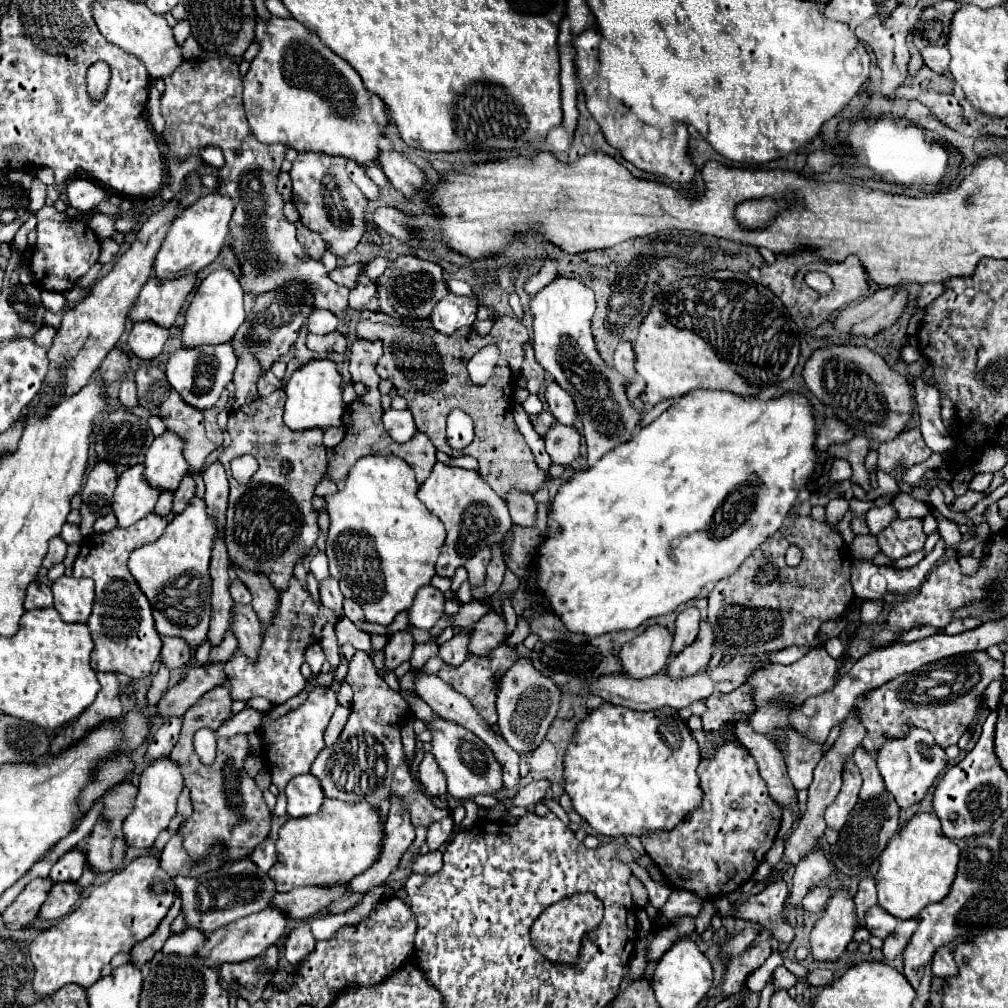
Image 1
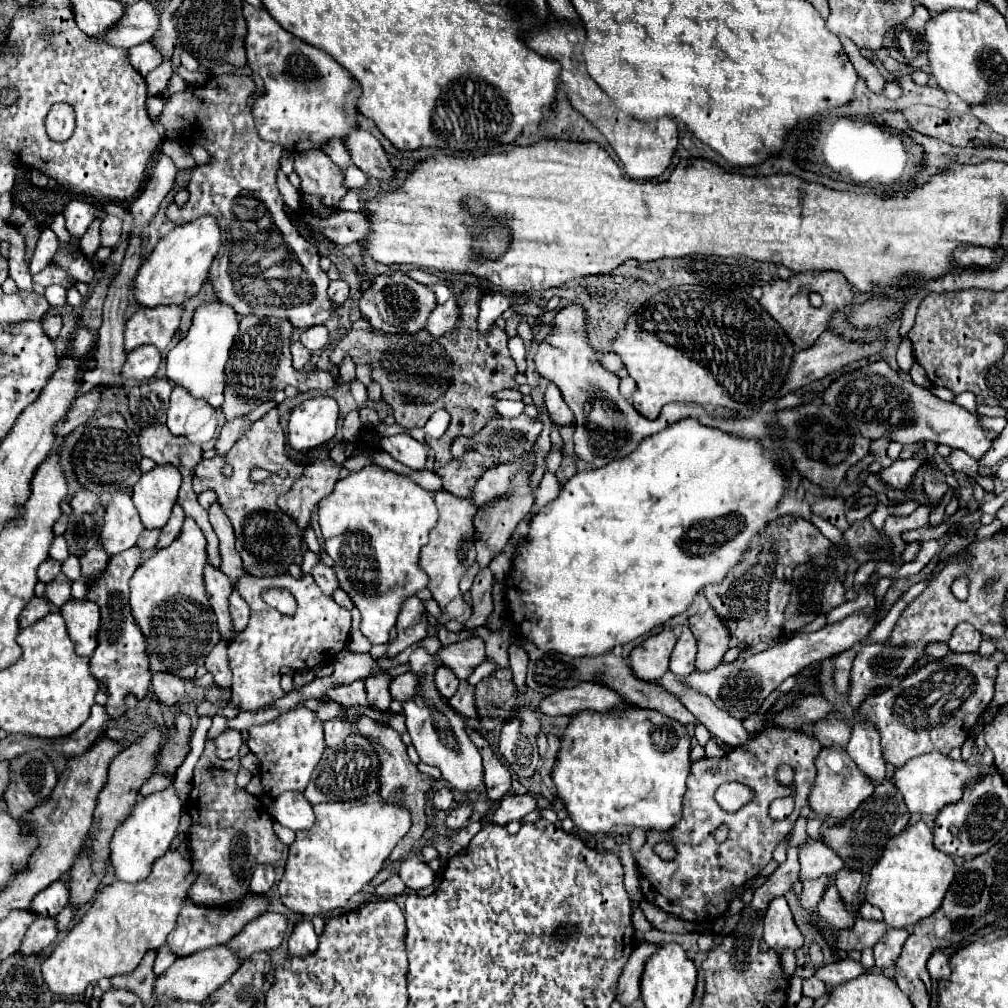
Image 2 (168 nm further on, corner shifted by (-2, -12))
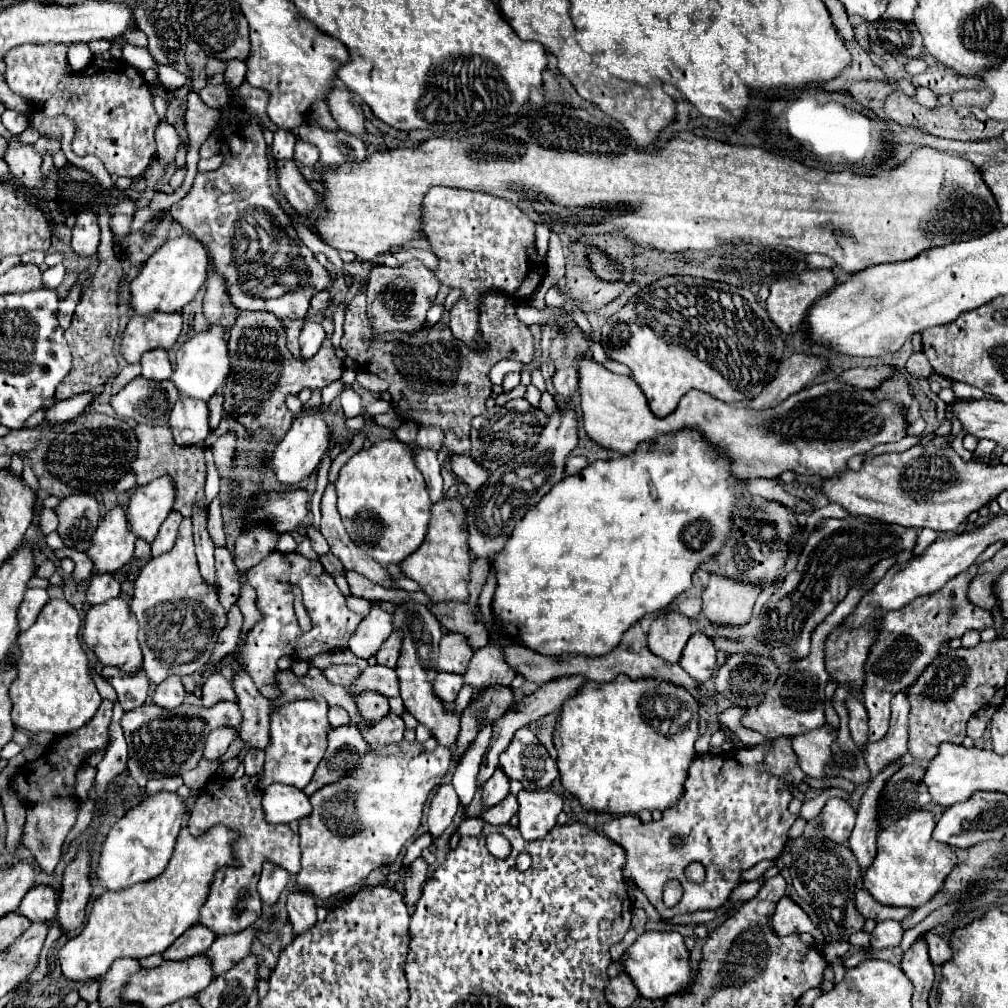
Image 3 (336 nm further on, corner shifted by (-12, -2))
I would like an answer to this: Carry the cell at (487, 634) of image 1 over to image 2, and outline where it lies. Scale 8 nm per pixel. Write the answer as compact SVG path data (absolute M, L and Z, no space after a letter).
M471 636L467 640L443 646L437 654L441 664L449 666L461 680L465 680L481 662L485 662L485 642L479 636Z

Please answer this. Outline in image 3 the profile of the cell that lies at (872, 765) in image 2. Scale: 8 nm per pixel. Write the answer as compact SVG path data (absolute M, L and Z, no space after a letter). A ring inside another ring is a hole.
M1005 542L991 544L973 562L973 568L951 578L941 590L929 596L919 596L907 606L899 610L891 610L881 618L881 630L879 630L877 642L871 646L871 654L865 662L867 680L863 686L863 704L869 712L869 742L877 742L887 734L889 718L891 718L889 704L891 704L895 690L901 690L903 686L917 680L919 674L929 666L929 662L937 658L943 642L947 642L949 638L961 638L967 630L985 630L993 626L993 618L987 610L981 610L967 602L967 588L973 576L977 574L979 564L993 558L993 554L1003 544ZM951 610L955 610L955 614L951 614Z

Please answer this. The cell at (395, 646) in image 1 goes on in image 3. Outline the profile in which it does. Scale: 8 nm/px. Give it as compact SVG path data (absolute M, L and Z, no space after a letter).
M359 694L355 702L357 702L357 712L361 716L361 722L367 726L379 722L389 712L387 698L383 698L381 694Z

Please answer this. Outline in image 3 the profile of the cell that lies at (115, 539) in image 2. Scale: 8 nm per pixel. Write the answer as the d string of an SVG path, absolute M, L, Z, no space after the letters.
M117 506L103 518L103 522L95 530L95 534L91 538L91 546L87 548L85 554L93 562L93 574L101 576L101 574L115 574L125 564L129 564L133 558L133 548L135 548L135 536L127 530L127 518L123 518L123 508Z

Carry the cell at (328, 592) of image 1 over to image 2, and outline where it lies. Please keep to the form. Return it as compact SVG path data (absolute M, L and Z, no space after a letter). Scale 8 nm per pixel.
M321 562L313 568L313 578L315 578L317 586L323 590L323 594L327 594L327 596L333 596L333 592L339 588L333 568L329 568L329 566L321 564Z

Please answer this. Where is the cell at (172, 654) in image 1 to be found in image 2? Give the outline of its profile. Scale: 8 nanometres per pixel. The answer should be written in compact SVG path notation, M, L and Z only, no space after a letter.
M157 672L153 676L153 690L163 704L181 702L185 696L185 680L171 672Z

